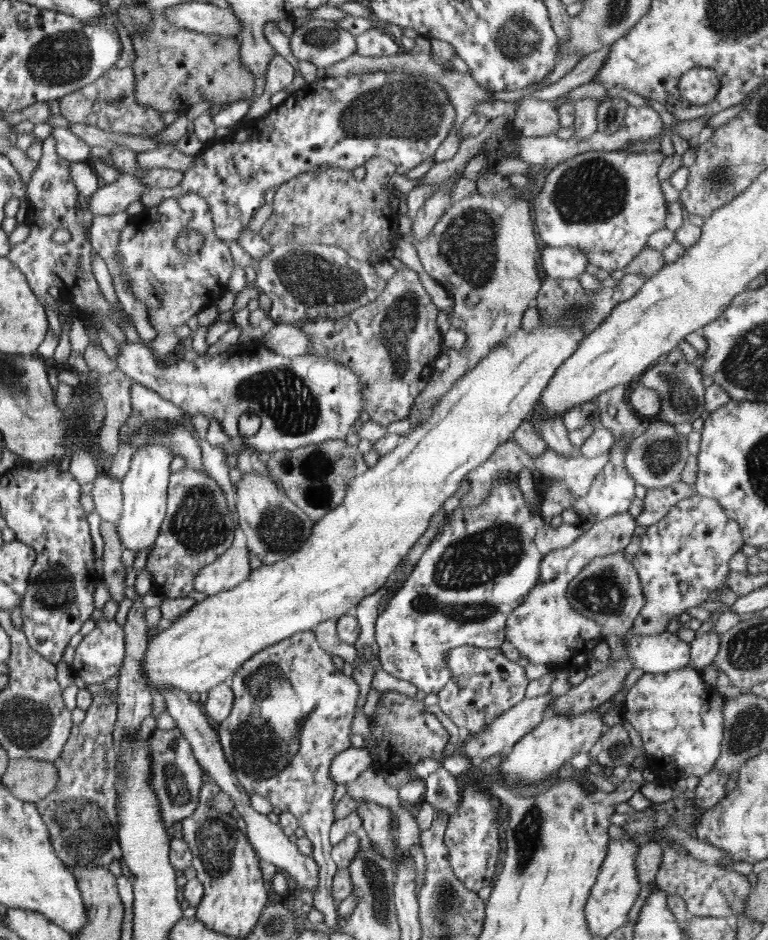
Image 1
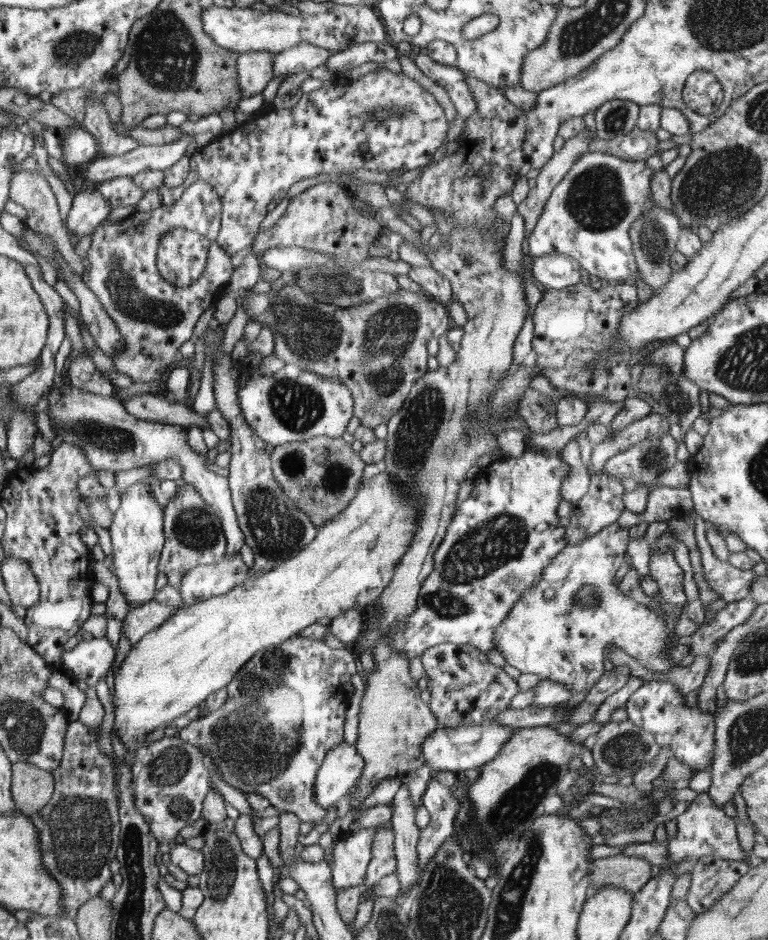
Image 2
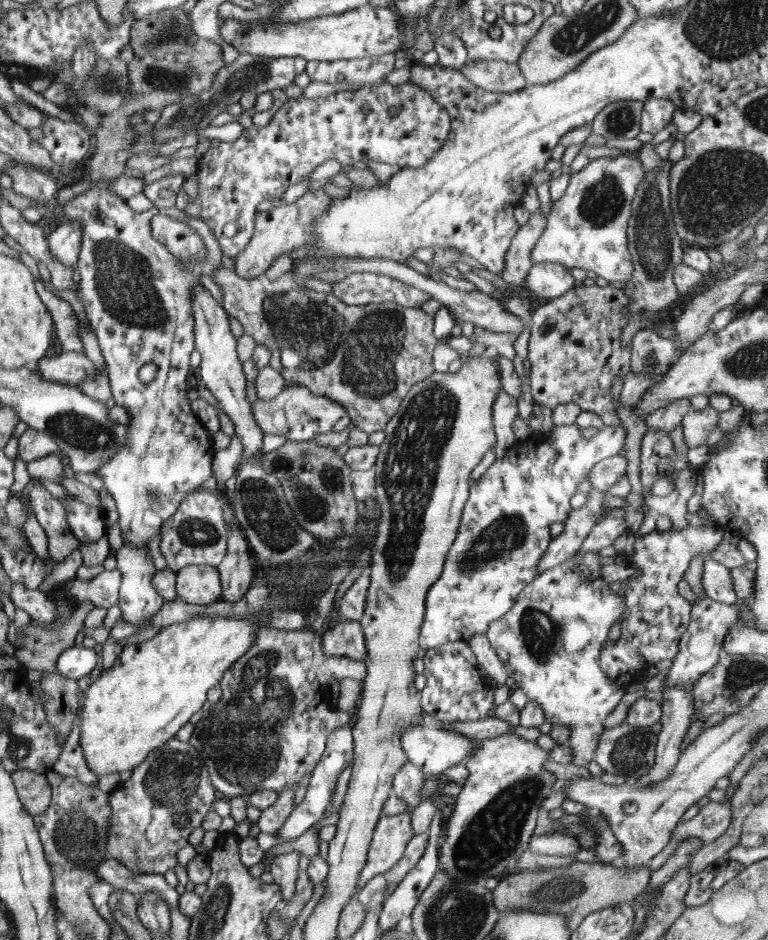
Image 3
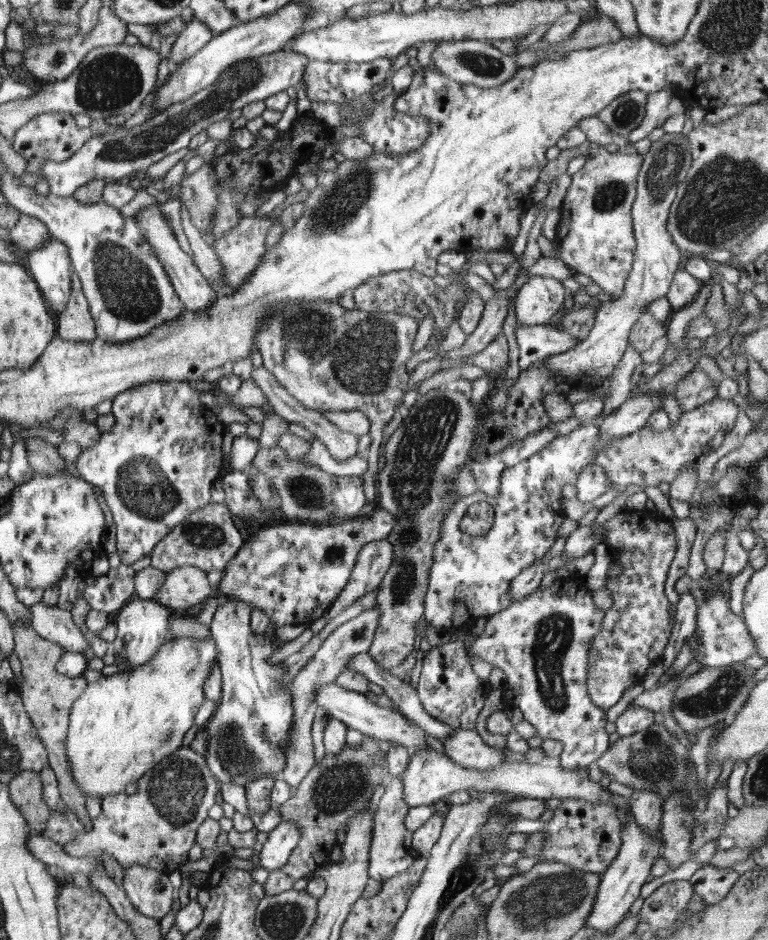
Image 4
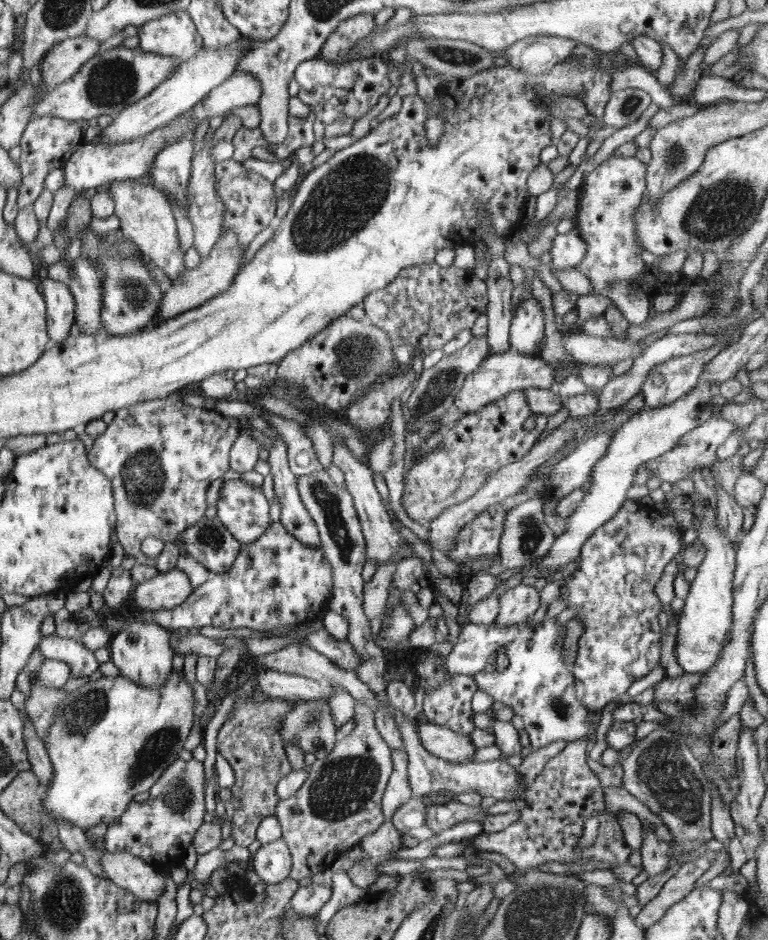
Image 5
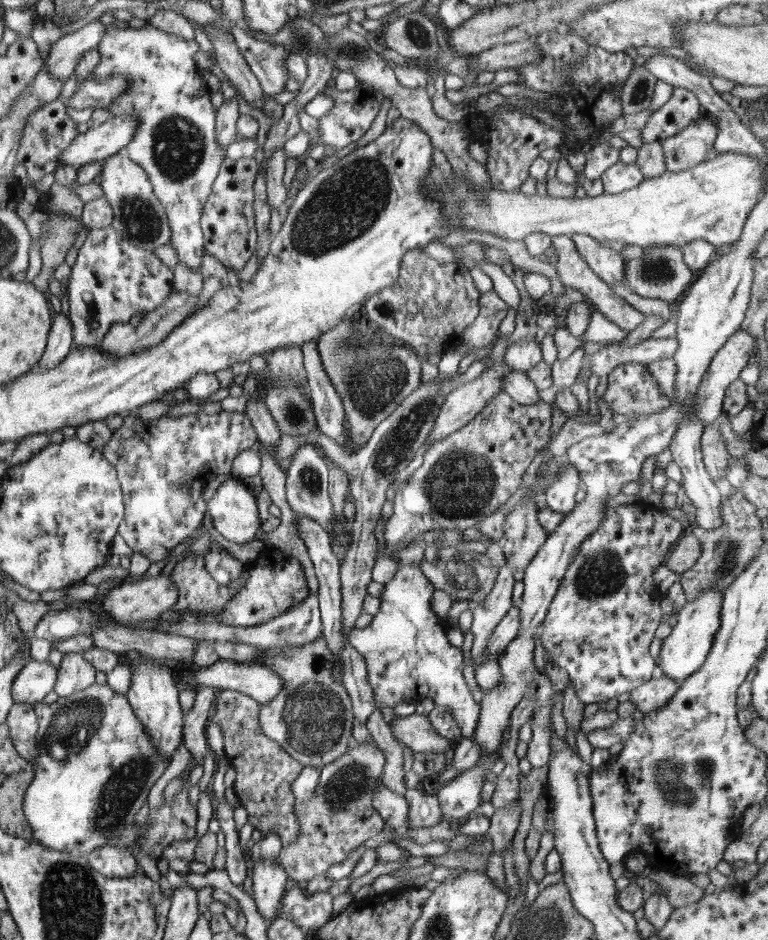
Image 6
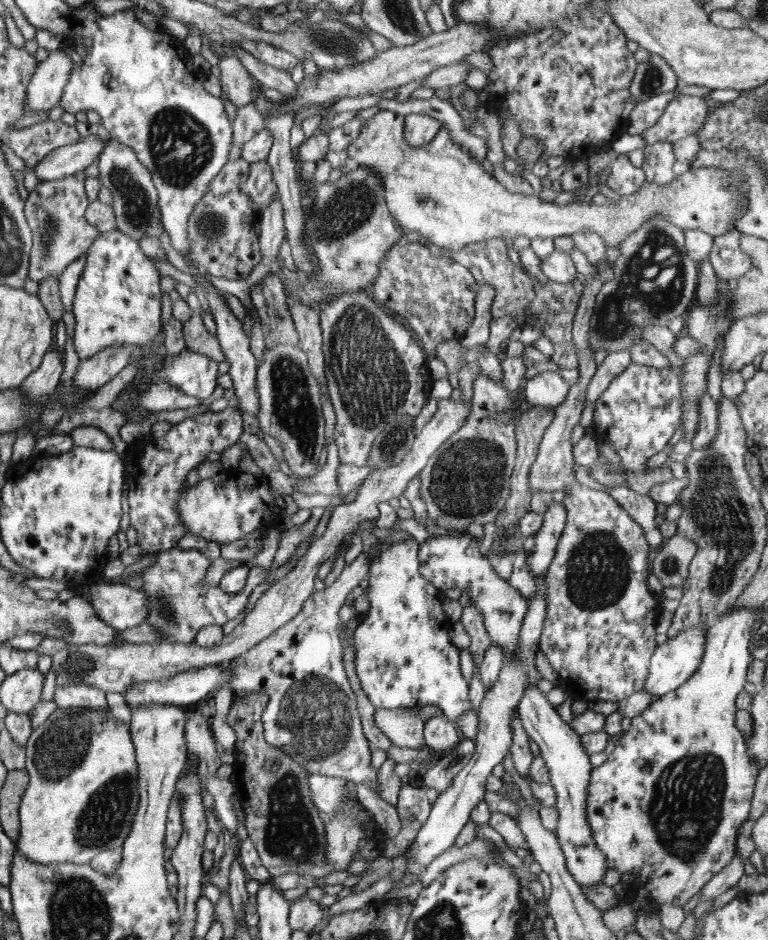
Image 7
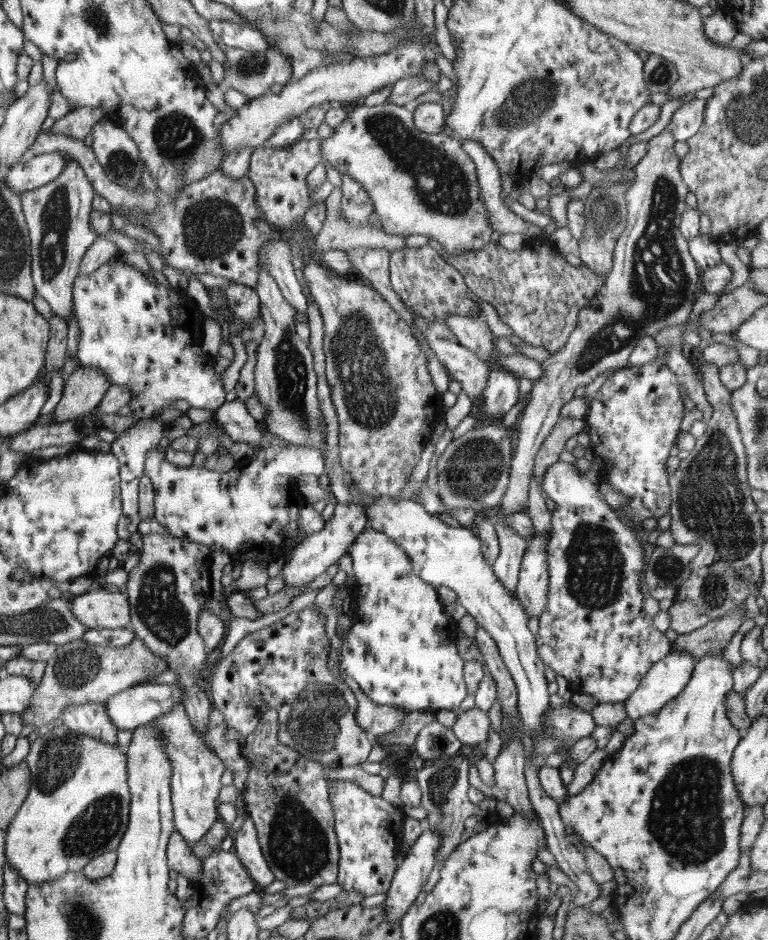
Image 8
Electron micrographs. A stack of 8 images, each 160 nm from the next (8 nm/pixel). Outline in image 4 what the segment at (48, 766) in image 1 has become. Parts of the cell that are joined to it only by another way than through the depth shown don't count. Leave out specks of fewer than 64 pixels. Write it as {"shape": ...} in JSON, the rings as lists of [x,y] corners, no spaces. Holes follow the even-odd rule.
{"shape":[[[22,771],[9,783],[11,799],[30,824],[34,834],[39,834],[51,815],[48,803],[43,797],[43,784],[39,773]]]}

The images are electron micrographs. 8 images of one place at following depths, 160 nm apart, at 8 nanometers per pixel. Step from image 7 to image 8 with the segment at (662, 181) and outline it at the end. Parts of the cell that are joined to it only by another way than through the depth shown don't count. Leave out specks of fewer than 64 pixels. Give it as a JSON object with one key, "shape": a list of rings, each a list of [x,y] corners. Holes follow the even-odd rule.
{"shape":[[[665,128],[649,140],[646,154],[633,167],[636,174],[634,184],[623,194],[626,199],[628,211],[626,222],[628,224],[626,224],[626,230],[622,232],[622,236],[616,241],[613,250],[612,270],[607,274],[607,279],[601,290],[589,300],[584,308],[580,309],[576,328],[570,333],[564,348],[552,353],[552,357],[542,363],[544,374],[537,382],[533,383],[530,401],[517,419],[518,424],[521,425],[521,431],[518,432],[517,443],[514,444],[510,482],[499,507],[491,513],[492,524],[500,546],[499,556],[491,568],[494,576],[500,580],[500,584],[504,584],[507,591],[516,593],[527,539],[505,525],[504,517],[520,513],[522,509],[528,510],[528,489],[530,489],[530,477],[532,477],[536,454],[560,420],[561,408],[573,399],[576,388],[591,384],[600,373],[614,372],[629,366],[630,353],[641,338],[654,337],[667,326],[687,322],[692,306],[694,306],[700,292],[700,284],[702,283],[700,267],[690,255],[687,240],[682,237],[679,230],[681,216],[687,205],[686,194],[688,194],[689,188],[683,181],[680,172],[681,158],[675,153],[673,147],[675,142],[675,138]]]}

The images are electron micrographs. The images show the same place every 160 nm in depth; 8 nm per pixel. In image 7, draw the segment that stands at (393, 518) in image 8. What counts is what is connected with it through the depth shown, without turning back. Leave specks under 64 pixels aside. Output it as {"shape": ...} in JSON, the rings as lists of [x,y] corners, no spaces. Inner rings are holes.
{"shape":[[[454,531],[440,537],[430,536],[419,550],[418,570],[422,578],[426,578],[442,593],[450,588],[467,588],[470,603],[474,603],[482,612],[491,640],[502,647],[506,661],[511,659],[519,645],[518,633],[528,608],[527,599],[508,580],[497,576],[489,560],[480,553],[479,542],[474,537],[466,531]],[[531,684],[520,699],[517,714],[524,730],[538,744],[541,756],[548,767],[549,782],[556,791],[555,807],[558,810],[557,841],[562,849],[567,871],[582,886],[603,884],[609,869],[605,854],[597,847],[587,819],[587,788],[593,766],[590,754],[581,743],[581,736],[557,714],[557,710],[542,695],[537,684]]]}

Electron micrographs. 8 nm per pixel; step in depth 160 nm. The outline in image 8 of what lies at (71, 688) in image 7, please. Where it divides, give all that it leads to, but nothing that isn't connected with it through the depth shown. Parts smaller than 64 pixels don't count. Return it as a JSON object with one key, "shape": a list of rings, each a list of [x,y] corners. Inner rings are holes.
{"shape":[[[98,701],[68,705],[62,714],[63,724],[74,734],[88,735],[111,745],[118,745],[117,728],[106,714],[106,705]]]}

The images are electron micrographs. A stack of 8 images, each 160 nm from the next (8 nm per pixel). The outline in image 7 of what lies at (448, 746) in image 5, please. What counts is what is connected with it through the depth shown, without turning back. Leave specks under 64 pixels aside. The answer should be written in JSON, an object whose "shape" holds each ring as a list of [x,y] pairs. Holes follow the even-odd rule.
{"shape":[[[418,708],[378,709],[375,710],[374,722],[394,746],[413,749],[426,746],[423,735],[425,723]]]}

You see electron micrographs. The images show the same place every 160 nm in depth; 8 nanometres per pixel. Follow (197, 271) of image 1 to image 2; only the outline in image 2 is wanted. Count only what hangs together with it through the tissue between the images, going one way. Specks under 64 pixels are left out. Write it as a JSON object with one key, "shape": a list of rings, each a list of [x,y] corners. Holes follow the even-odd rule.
{"shape":[[[198,181],[190,183],[170,207],[160,205],[148,212],[136,210],[114,224],[105,218],[94,230],[83,264],[88,271],[90,290],[116,322],[125,340],[119,352],[110,356],[122,376],[130,377],[133,382],[161,383],[162,376],[182,363],[178,348],[193,338],[192,330],[200,315],[220,298],[235,269],[231,256],[217,243],[220,228],[221,196],[211,184]],[[176,228],[199,232],[211,242],[205,270],[192,284],[183,287],[168,282],[157,269],[160,237]]]}

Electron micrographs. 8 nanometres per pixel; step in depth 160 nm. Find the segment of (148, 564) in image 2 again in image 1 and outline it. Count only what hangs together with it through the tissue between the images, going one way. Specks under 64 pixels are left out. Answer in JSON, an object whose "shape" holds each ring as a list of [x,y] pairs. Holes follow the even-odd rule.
{"shape":[[[146,446],[134,452],[130,460],[130,469],[121,482],[122,515],[117,522],[117,533],[124,544],[135,553],[155,543],[160,527],[167,512],[167,487],[170,479],[172,462],[170,447]]]}

